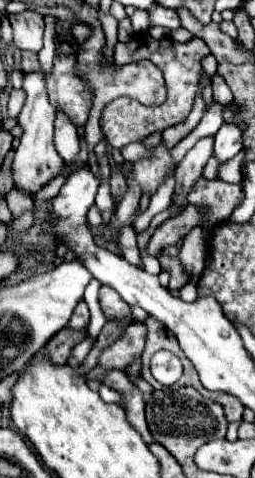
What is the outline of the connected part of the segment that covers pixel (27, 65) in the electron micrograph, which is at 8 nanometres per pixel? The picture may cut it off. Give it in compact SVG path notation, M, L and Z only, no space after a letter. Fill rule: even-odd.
M24 52L20 64L22 64L24 72L28 72L28 70L40 70L42 72L42 66L40 66L40 60L38 60L36 52Z

